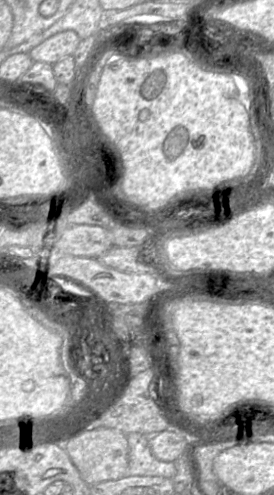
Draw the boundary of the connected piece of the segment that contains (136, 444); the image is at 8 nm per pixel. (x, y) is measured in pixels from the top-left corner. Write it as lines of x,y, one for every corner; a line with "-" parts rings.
141,433
126,434
128,441
127,476
158,476
172,479
176,475
174,462
156,459
149,447
149,437

